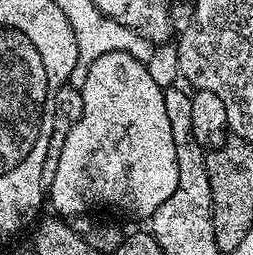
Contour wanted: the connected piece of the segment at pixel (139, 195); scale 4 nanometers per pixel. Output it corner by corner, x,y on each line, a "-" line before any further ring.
108,51
100,55
88,66
88,75
80,83
82,98
84,99
84,111
80,115
78,122
68,131
68,139
64,139
64,147
60,150
60,163
56,163
56,179
48,186
48,201
54,204
53,212
66,219
74,219
77,213
82,213
85,209
90,209
93,205
115,205
118,209
123,209
126,213
135,213
138,217
149,219
154,212
164,203
164,199
170,198
172,191
176,191
178,182
178,172
176,171
176,139
172,139
172,123
168,123
168,110
164,108
164,95
162,89
153,80
152,75
148,75
146,62
138,61
132,55
124,51

